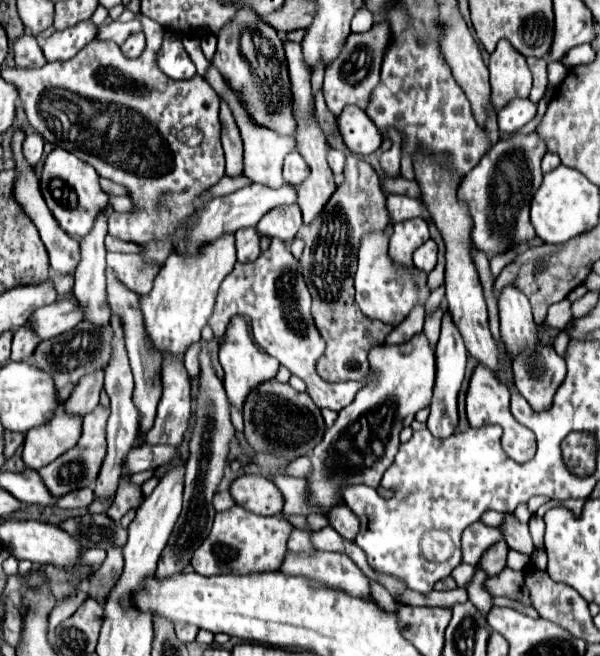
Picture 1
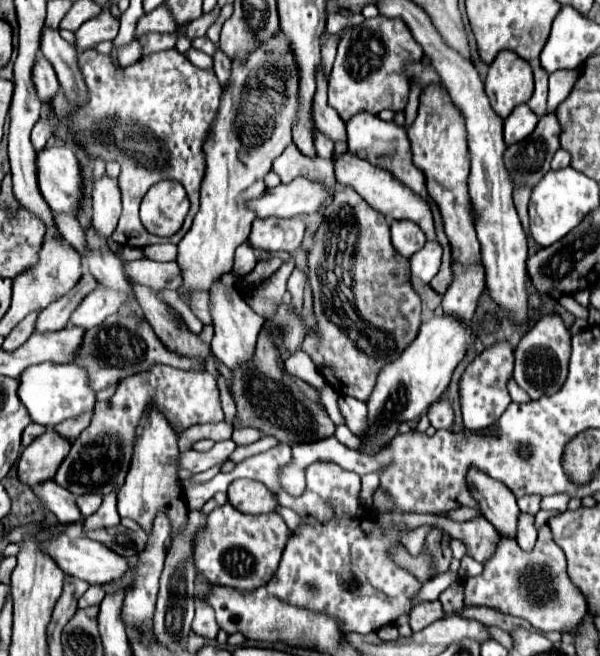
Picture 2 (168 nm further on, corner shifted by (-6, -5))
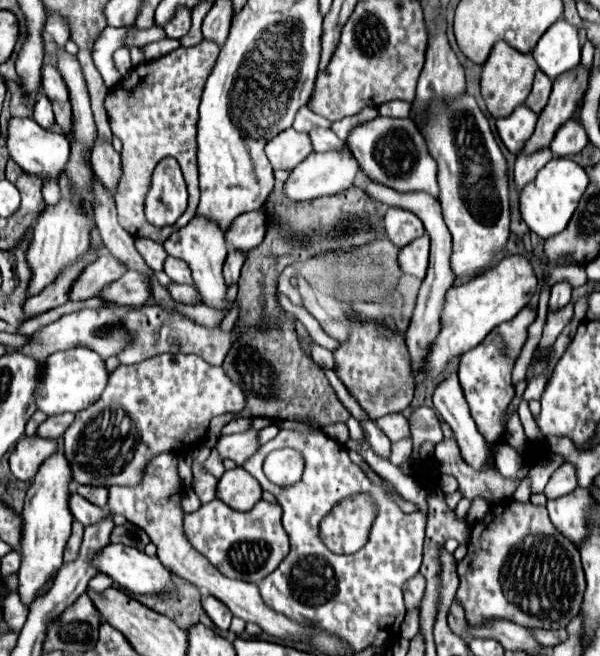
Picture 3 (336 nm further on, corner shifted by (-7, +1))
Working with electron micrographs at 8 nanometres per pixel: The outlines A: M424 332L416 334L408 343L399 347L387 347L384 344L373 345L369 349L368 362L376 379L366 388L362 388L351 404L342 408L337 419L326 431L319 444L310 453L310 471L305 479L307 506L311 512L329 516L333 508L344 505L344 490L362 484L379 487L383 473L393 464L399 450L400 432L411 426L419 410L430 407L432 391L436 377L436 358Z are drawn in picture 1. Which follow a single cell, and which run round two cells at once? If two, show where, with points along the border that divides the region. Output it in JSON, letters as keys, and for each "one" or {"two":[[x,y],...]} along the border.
{"A":"one"}

